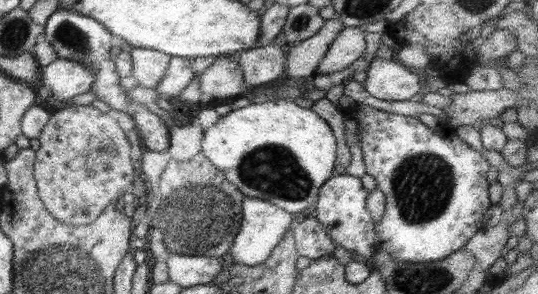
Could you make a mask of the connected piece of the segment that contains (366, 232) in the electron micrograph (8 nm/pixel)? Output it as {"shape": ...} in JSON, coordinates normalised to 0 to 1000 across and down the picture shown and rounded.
{"shape":[[[638,588],[615,599],[593,639],[589,684],[582,694],[587,724],[584,741],[597,759],[613,820],[677,878],[690,871],[701,847],[695,755],[678,711],[680,663],[682,650],[665,602]]]}

